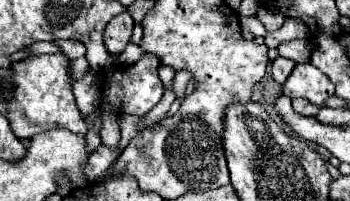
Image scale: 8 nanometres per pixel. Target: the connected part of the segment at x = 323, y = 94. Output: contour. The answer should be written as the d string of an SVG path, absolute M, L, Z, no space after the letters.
M302 62L296 64L284 82L284 94L288 98L306 98L316 106L324 106L324 102L334 96L334 84L316 66Z

